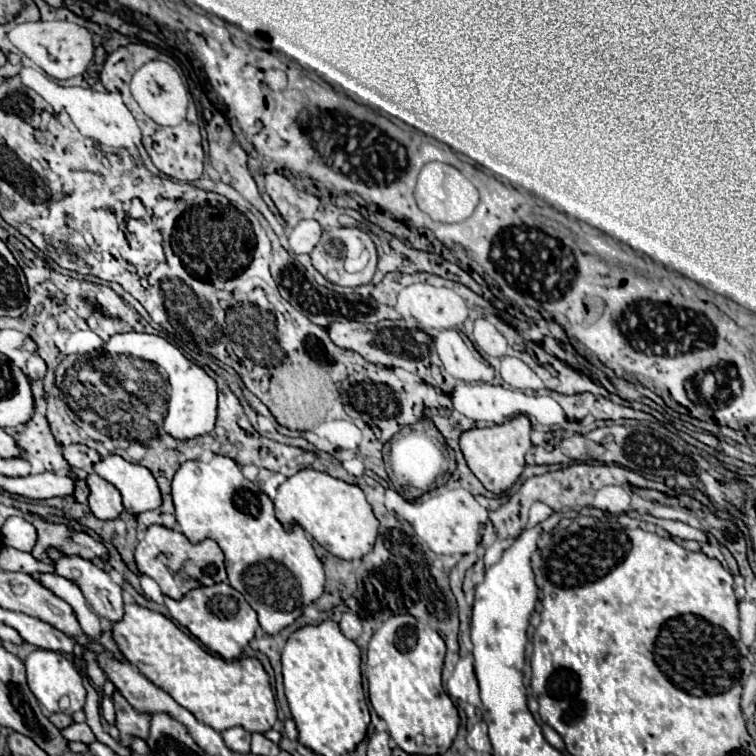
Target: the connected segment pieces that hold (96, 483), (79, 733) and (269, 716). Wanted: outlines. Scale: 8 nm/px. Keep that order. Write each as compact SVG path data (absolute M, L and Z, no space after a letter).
M90 472L86 482L90 486L88 504L90 504L92 514L96 518L100 518L100 520L114 520L114 518L118 518L122 514L122 510L124 510L122 496L120 496L118 488L114 488L114 484L104 480L96 472Z
M70 724L68 728L62 730L62 736L66 740L80 740L84 744L94 742L94 734L92 734L92 730L90 730L88 724Z
M126 604L126 616L112 626L126 660L150 682L166 690L178 704L188 708L198 722L222 732L242 726L248 732L264 734L268 724L276 724L278 710L270 686L270 676L258 658L224 660L204 650L192 636L180 630L170 618L138 604Z

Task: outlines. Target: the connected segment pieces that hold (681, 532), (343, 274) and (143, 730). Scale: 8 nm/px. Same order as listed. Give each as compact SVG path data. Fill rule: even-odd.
M660 520L660 526L662 526L668 534L678 536L678 538L682 538L682 540L696 540L696 542L706 542L706 540L708 540L708 538L706 538L706 534L704 534L702 530L692 528L692 526L688 526L688 524L684 524L684 522Z
M336 228L322 234L322 240L312 250L314 268L332 284L338 286L362 286L368 284L376 272L376 246L372 238L360 228Z
M114 690L112 700L114 700L114 708L116 708L116 726L120 730L120 744L130 746L134 736L148 740L152 714L150 712L138 712L136 708L132 708L130 702L124 696L120 696L118 690Z

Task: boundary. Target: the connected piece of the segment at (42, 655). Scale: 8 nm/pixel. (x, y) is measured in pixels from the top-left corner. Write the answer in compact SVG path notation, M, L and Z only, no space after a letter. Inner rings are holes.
M34 650L28 658L26 658L26 674L28 674L28 684L30 690L34 692L34 696L38 698L38 702L48 710L48 712L62 712L58 702L62 696L70 698L70 708L68 714L74 714L78 710L84 710L86 704L86 688L82 684L82 678L78 674L78 670L74 668L74 664L60 652L52 652L52 650Z

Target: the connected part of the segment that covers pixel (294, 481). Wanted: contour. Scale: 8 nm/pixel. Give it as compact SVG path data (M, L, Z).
M312 468L296 472L278 488L274 506L276 506L276 518L286 528L290 528L292 522L298 522L330 554L344 560L354 560L368 554L378 536L378 520L362 488L332 478L326 472L318 472Z

